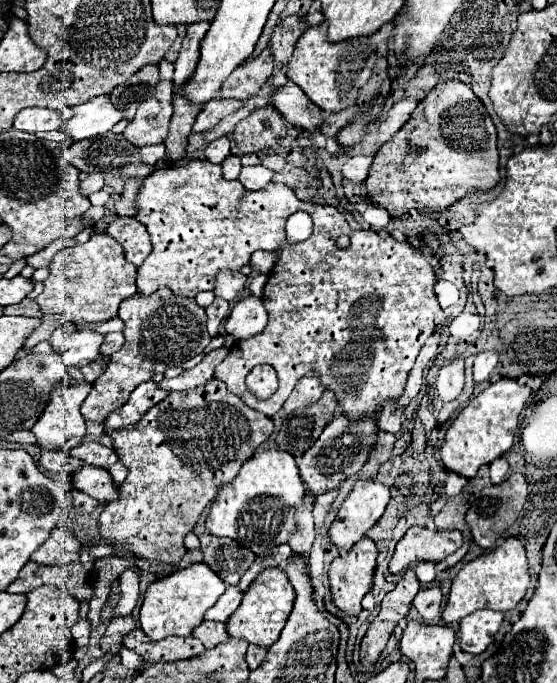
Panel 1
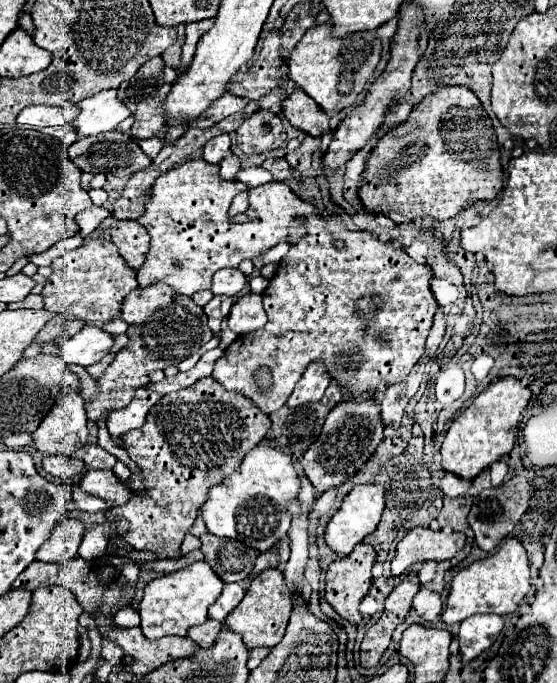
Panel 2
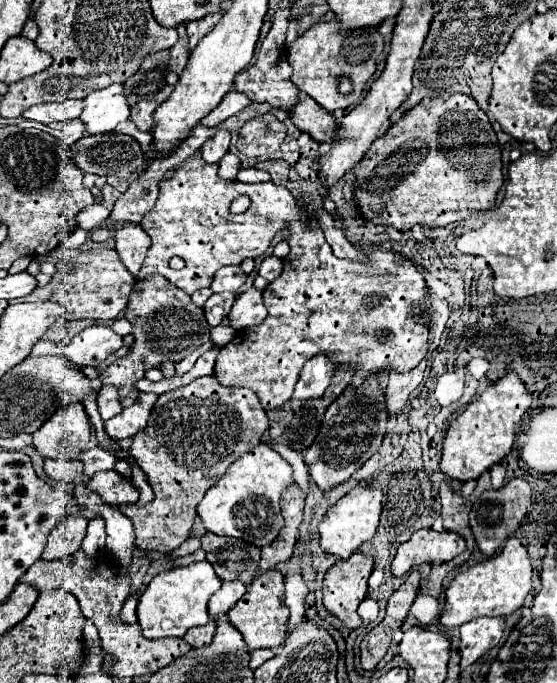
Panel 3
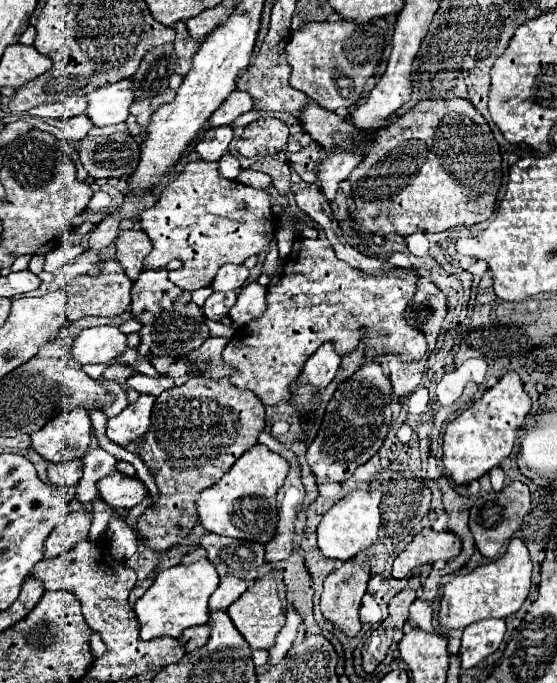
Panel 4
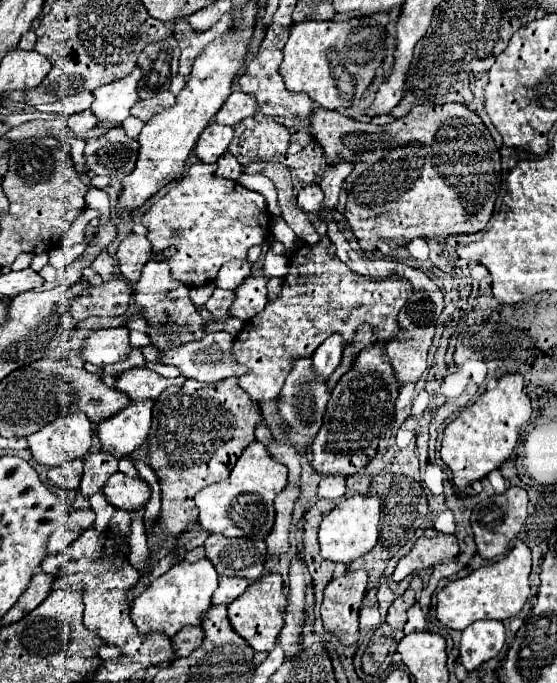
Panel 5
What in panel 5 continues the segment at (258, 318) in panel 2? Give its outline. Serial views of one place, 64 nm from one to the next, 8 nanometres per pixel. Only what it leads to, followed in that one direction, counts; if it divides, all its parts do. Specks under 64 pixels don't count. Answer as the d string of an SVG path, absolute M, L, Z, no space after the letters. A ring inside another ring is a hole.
M262 272L248 276L248 280L244 280L244 284L240 284L240 288L236 288L236 300L230 306L230 314L240 318L240 320L250 320L256 314L260 314L266 306L268 300L268 292L266 292L266 278Z

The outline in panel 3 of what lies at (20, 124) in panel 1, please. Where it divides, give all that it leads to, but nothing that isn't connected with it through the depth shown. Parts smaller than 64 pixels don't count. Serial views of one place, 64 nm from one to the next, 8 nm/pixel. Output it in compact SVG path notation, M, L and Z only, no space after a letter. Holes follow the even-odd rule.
M64 100L64 102L54 102L54 104L36 104L28 110L22 112L24 120L40 122L40 124L54 124L54 122L64 122L64 120L74 120L82 112L82 100Z

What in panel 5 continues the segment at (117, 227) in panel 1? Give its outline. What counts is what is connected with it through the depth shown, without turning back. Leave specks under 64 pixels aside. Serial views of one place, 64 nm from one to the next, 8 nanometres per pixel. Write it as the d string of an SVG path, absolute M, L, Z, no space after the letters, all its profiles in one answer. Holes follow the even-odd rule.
M140 234L124 236L116 252L116 258L120 262L120 274L134 284L136 278L140 278L140 272L144 264L150 260L150 256L152 256L152 248L146 236Z

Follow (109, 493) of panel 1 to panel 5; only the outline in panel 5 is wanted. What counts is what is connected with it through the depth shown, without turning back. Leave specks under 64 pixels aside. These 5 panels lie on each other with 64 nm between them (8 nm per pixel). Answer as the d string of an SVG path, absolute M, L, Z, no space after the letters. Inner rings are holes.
M116 472L108 478L102 488L106 500L120 510L138 510L150 500L150 488L142 478L130 478L122 472Z

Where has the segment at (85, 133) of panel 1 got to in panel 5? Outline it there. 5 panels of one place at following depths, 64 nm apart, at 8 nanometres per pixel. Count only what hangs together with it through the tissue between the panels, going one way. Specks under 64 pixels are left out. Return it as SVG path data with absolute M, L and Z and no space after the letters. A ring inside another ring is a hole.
M136 68L126 78L104 84L92 92L94 102L92 102L90 110L98 118L98 122L122 124L130 116L130 108L138 102L136 88L138 88L140 76L142 76L142 72L140 72L140 68Z

